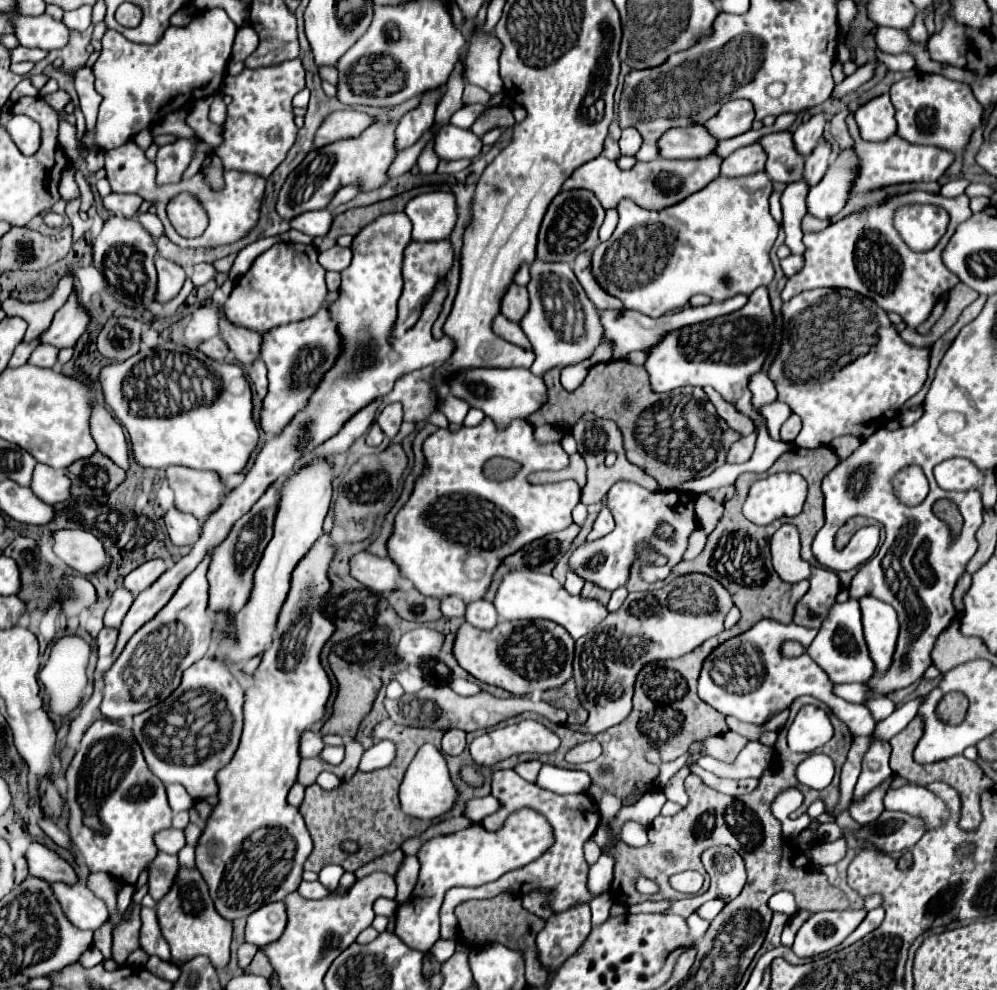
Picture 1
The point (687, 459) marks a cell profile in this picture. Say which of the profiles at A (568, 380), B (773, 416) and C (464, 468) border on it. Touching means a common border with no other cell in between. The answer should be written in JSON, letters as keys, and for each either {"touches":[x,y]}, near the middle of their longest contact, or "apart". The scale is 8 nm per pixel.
{"A":{"touches":[575,388]},"B":"apart","C":{"touches":[530,424]}}

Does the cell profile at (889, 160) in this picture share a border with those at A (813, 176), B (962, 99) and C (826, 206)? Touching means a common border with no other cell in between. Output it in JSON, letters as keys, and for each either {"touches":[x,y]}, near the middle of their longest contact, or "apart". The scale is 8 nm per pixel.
{"A":"apart","B":{"touches":[925,144]},"C":{"touches":[856,170]}}

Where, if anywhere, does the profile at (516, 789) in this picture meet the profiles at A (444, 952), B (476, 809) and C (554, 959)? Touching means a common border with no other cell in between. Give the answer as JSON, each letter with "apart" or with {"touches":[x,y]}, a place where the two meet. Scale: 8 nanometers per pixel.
{"A":{"touches":[447,939]},"B":{"touches":[498,807]},"C":{"touches":[573,906]}}

